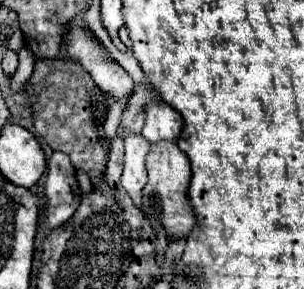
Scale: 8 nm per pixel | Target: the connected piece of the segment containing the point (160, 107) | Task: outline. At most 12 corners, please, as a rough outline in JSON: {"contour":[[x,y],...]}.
{"contour":[[164,101],[146,109],[142,135],[176,143],[182,117]]}

